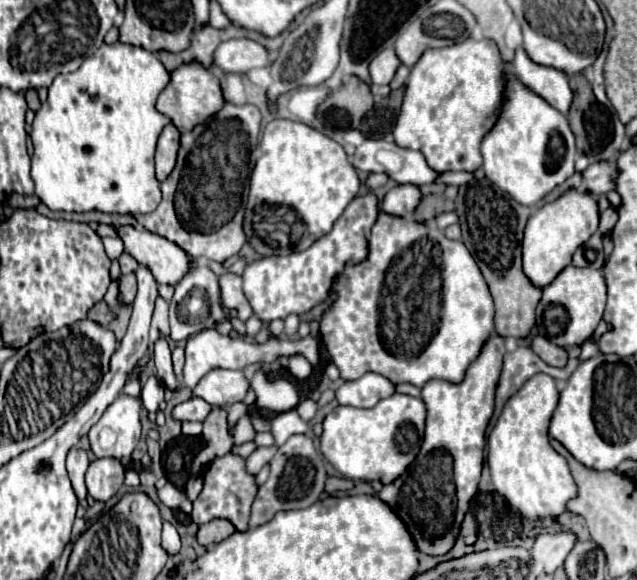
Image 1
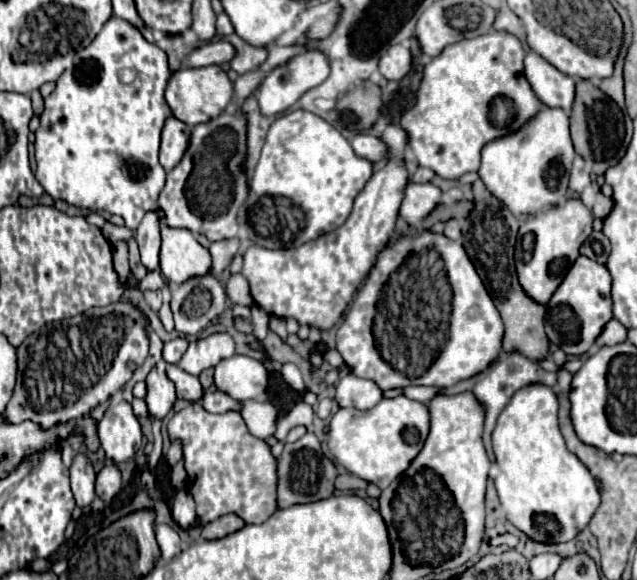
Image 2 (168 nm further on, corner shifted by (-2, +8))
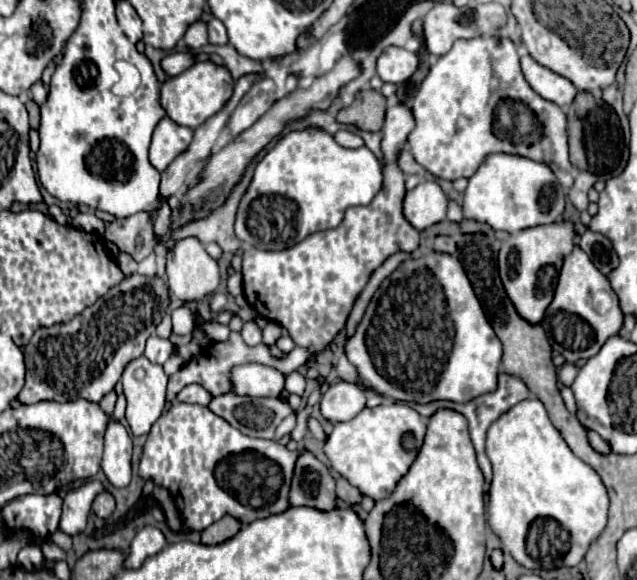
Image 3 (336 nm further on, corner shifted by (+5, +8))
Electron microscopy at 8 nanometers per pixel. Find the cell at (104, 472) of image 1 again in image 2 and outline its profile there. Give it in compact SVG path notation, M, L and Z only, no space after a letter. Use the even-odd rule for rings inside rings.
M105 464L95 480L95 492L103 502L111 502L113 496L121 490L121 472L115 464Z

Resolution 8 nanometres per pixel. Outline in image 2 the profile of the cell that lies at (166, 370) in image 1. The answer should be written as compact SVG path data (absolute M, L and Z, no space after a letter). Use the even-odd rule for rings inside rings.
M167 364L167 376L171 378L171 382L177 388L177 398L185 398L185 400L199 400L203 396L201 392L201 384L197 376L187 374L185 370L181 370L177 364Z

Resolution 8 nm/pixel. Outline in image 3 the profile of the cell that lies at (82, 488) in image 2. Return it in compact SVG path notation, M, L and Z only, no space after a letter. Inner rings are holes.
M90 480L84 486L80 486L78 490L70 490L64 496L62 518L60 518L58 530L68 534L68 536L82 534L86 528L86 518L88 518L90 508L92 508L92 500L100 492L104 492L104 486L98 480Z

